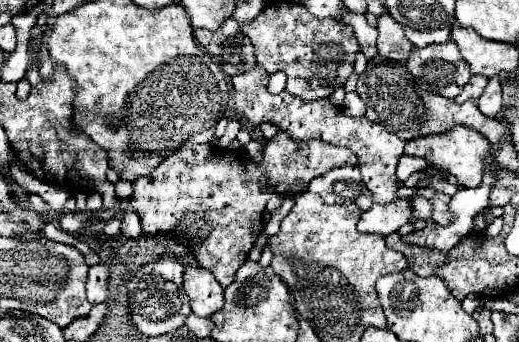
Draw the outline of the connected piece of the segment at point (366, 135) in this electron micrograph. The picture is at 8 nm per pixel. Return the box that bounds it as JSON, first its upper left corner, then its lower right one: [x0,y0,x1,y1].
[232,65,404,205]

